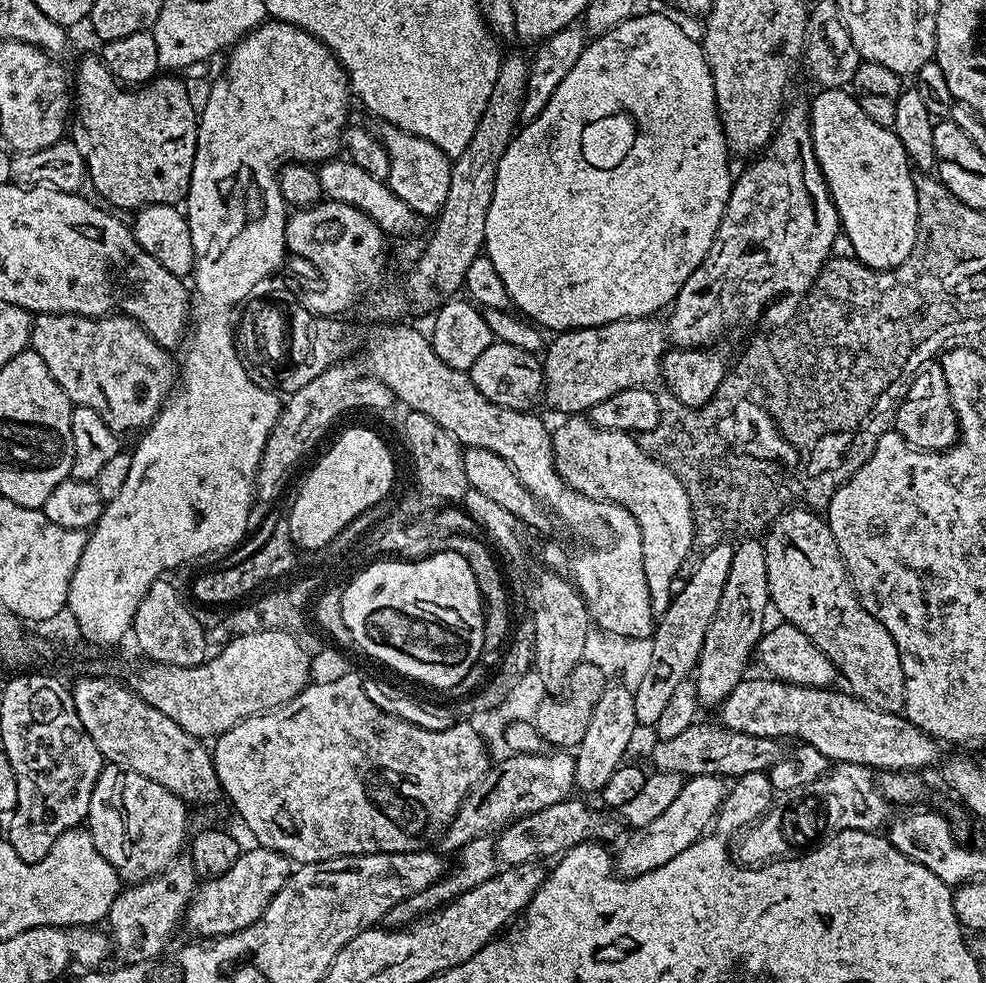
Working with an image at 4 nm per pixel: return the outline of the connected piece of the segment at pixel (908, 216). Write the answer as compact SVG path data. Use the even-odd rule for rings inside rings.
M826 88L817 93L812 100L812 108L810 107L814 154L840 215L843 235L846 240L848 236L852 252L859 263L867 268L875 268L877 272L887 272L906 262L910 250L914 250L916 231L922 223L912 181L914 172L908 155L891 128L883 128L878 126L878 122L866 118L862 106L858 106L851 91Z

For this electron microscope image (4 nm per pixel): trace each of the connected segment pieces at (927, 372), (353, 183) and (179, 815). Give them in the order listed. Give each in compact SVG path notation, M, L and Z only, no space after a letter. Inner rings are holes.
M929 362L912 377L908 392L896 406L894 431L913 448L925 452L939 452L951 448L956 443L960 435L960 426L940 362Z
M347 158L325 160L319 165L318 171L322 190L327 199L362 210L370 218L374 218L376 225L384 231L385 237L420 235L423 237L425 235L425 217L410 210L410 206L406 206L406 202L402 202L402 198L398 198L398 194L394 194L394 190L390 190L388 183L374 178L367 170L362 170L362 166L358 166L352 160Z
M106 766L100 772L98 782L94 786L94 794L90 798L90 810L88 811L88 818L86 821L86 827L90 835L92 835L92 841L94 846L98 846L98 854L102 854L102 858L106 858L106 862L110 862L110 866L114 866L114 870L119 874L121 881L125 885L131 886L134 884L140 884L144 880L149 880L158 875L159 872L164 872L169 868L176 860L176 857L181 855L183 846L186 844L186 836L184 840L184 831L188 828L188 809L183 800L170 792L164 786L160 786L157 782L152 782L150 778L144 777L142 774L136 772L124 771L123 768L115 766Z

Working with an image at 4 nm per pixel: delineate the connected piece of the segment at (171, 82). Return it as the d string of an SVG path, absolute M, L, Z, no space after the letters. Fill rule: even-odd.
M96 54L81 62L76 76L74 72L74 115L70 120L70 139L74 146L78 146L78 154L82 154L87 179L96 187L101 196L99 199L109 200L104 202L113 209L139 210L147 204L176 204L179 196L181 199L188 195L196 153L198 108L192 105L187 86L176 76L179 75L160 74L155 80L125 90L112 79L108 67Z

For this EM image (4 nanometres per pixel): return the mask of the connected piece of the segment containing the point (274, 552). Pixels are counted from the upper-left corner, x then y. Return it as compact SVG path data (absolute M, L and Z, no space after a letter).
M280 518L280 521L272 528L272 533L260 544L257 552L249 554L245 560L232 564L229 568L220 568L217 572L204 572L192 584L192 592L200 604L228 604L235 605L245 598L251 597L255 588L263 589L267 580L276 580L284 576L296 564L298 549L290 538L287 519Z

